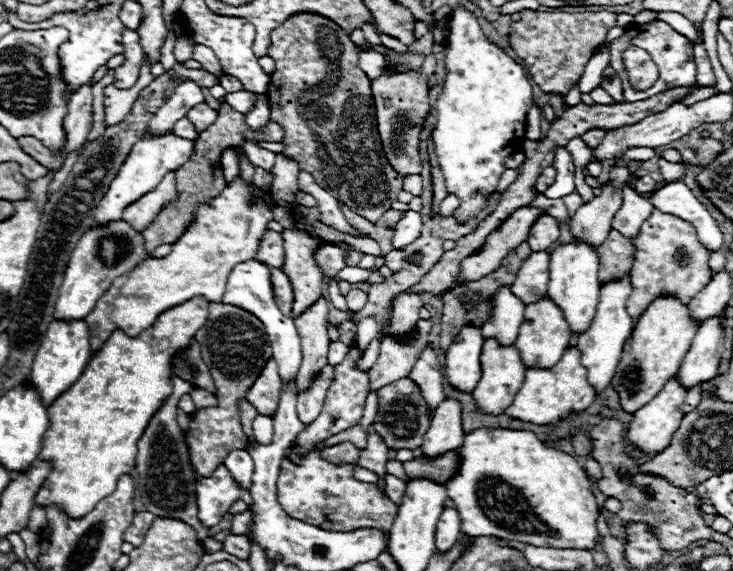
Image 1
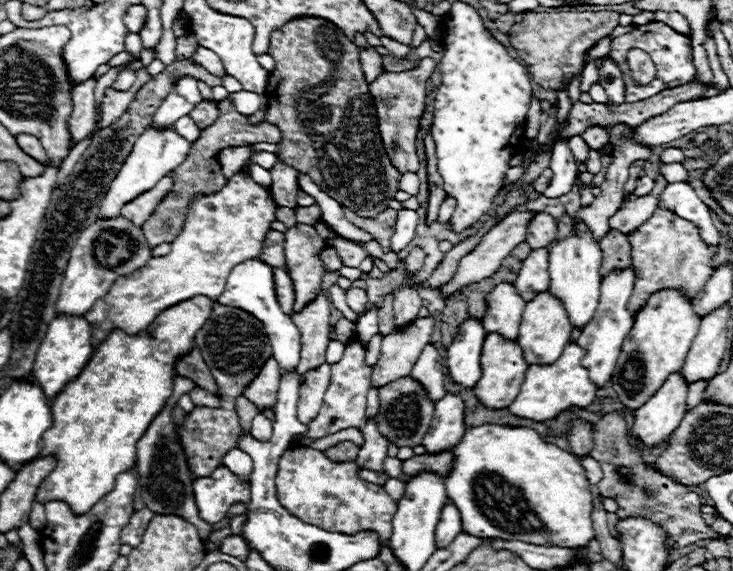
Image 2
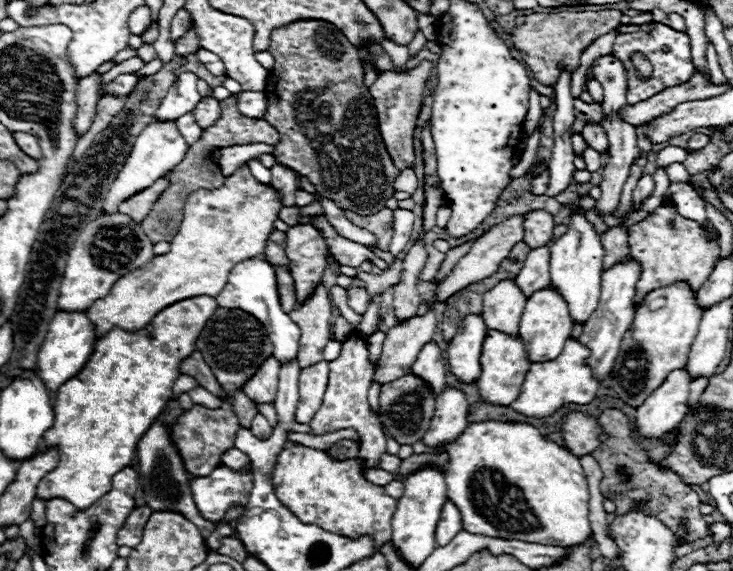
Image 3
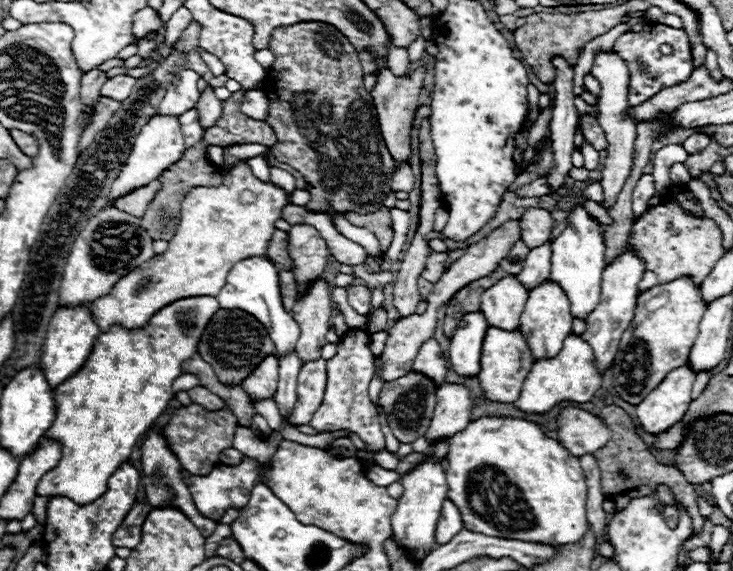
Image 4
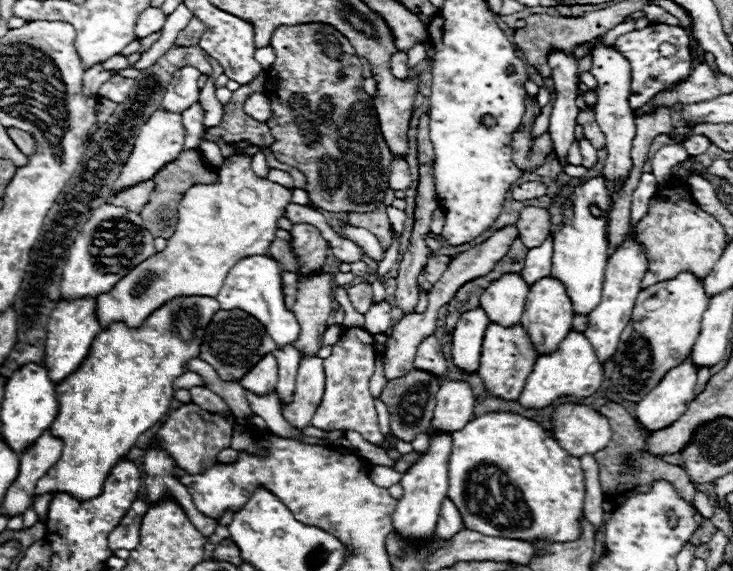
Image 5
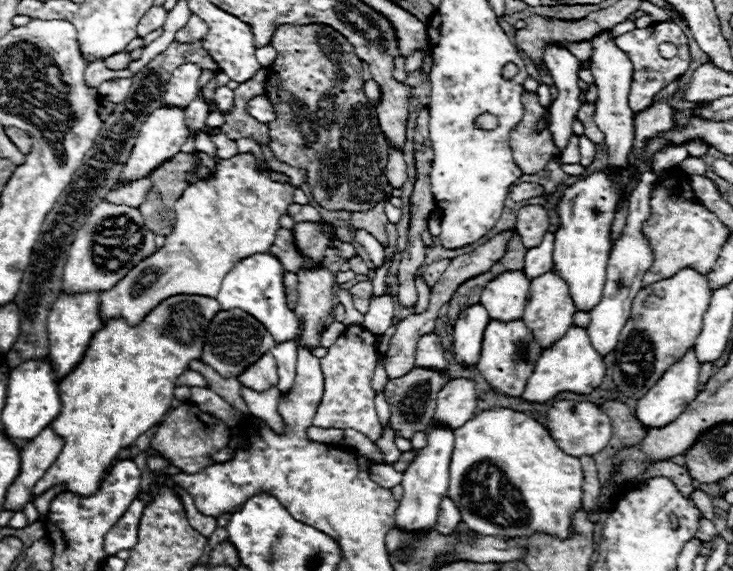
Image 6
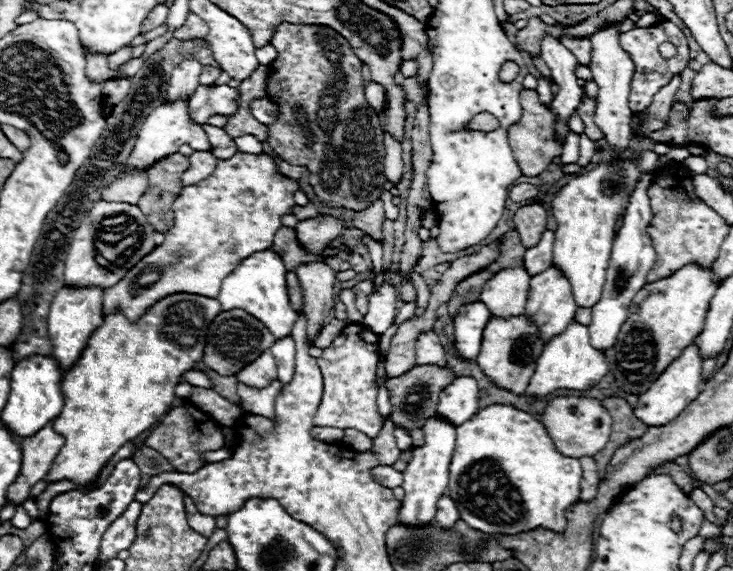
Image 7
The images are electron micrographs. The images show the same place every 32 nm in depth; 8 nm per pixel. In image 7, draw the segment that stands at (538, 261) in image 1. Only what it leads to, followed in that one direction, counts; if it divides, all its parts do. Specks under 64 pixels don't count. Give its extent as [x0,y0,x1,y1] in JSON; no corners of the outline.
[524,230,554,274]

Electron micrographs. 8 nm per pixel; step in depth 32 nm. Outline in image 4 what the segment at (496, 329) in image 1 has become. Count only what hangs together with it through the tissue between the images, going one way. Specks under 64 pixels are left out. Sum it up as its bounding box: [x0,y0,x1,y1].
[480,276,528,330]

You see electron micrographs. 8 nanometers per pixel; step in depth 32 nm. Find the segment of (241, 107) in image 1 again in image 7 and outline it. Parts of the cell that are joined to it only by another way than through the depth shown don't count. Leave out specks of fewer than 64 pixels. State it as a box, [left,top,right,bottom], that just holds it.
[252,98,280,126]

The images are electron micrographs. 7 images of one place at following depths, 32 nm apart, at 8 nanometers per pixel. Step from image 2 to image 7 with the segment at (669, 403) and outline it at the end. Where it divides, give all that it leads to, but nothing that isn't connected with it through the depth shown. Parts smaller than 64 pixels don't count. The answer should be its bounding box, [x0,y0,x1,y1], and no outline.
[634,338,704,426]

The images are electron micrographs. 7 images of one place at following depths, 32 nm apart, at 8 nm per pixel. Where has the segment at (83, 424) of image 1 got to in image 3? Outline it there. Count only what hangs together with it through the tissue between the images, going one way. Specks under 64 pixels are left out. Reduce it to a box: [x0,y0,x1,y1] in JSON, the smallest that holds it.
[36,298,218,508]

